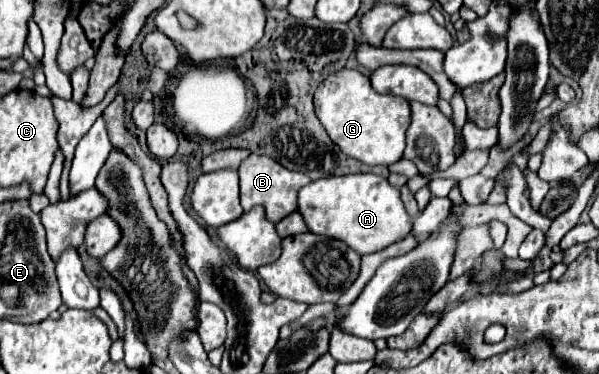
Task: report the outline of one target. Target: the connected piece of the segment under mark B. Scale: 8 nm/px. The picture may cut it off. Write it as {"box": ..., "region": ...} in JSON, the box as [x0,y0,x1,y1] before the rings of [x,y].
{"box":[239,154,311,224],"region":[[[251,154],[247,160],[241,162],[239,166],[239,184],[241,184],[241,206],[245,212],[249,212],[253,206],[263,206],[265,216],[269,222],[277,224],[281,218],[297,210],[297,192],[301,186],[309,184],[311,180],[305,178],[303,174],[285,170],[279,162],[275,162],[269,156],[259,156]]]}

